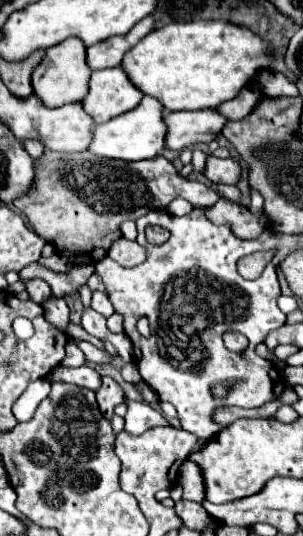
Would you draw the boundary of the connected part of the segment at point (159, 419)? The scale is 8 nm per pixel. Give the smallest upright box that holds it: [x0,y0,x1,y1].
[125,397,167,433]

